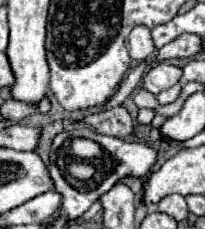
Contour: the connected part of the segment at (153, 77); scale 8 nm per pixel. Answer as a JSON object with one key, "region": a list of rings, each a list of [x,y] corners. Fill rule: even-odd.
{"region":[[[157,63],[157,67],[149,69],[149,73],[143,77],[143,87],[157,95],[159,91],[173,87],[179,81],[179,75],[183,75],[181,67],[171,63]]]}

